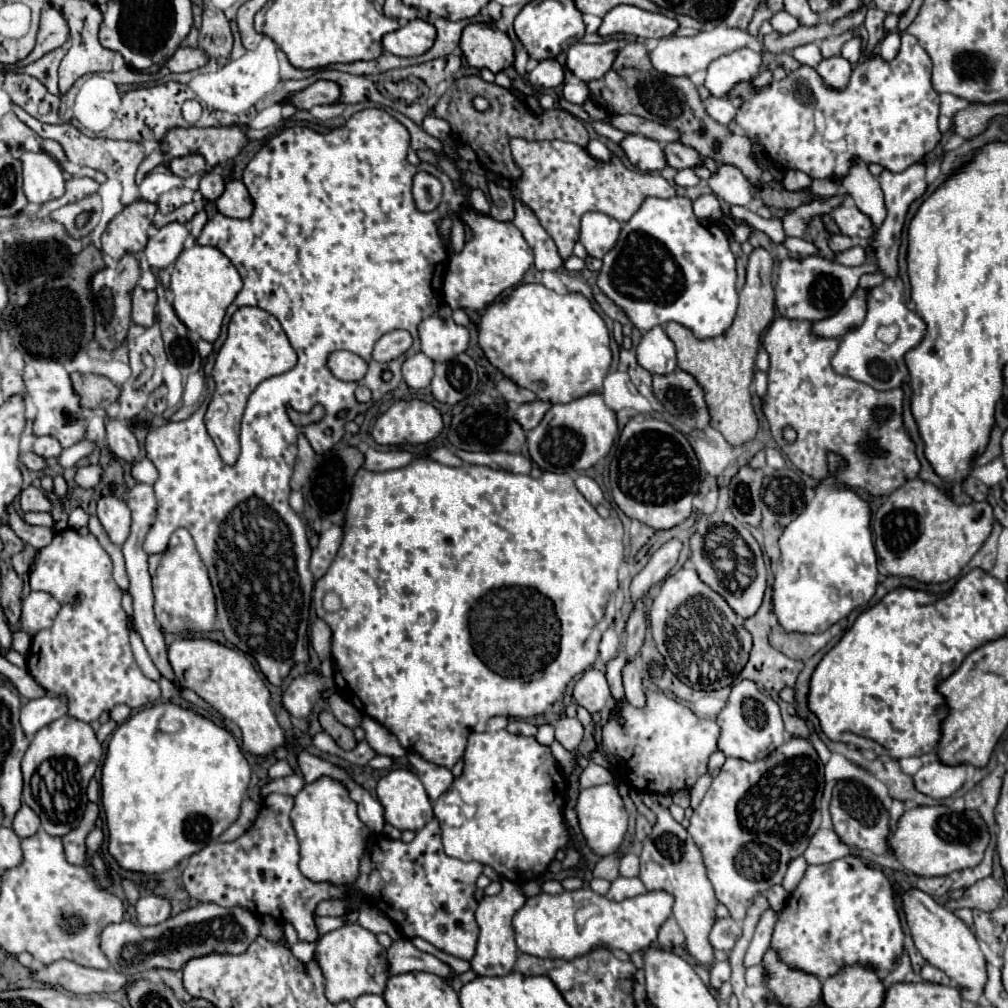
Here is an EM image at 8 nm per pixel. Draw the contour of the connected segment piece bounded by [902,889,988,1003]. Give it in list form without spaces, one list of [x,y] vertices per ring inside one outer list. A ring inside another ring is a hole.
[[[912,889],[904,893],[902,901],[904,901],[904,913],[908,919],[908,927],[912,931],[912,939],[920,955],[930,965],[942,969],[958,985],[964,1001],[978,1003],[984,993],[988,973],[986,973],[986,957],[980,951],[980,945],[974,933],[970,931],[970,927],[966,927],[962,919],[958,919],[952,911],[938,905],[930,895],[926,895],[920,889]]]

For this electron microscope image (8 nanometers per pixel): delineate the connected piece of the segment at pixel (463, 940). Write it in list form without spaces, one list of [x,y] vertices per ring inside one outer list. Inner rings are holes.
[[[432,819],[424,829],[416,831],[412,843],[388,837],[380,837],[378,841],[370,839],[360,861],[360,877],[352,887],[378,901],[380,907],[386,907],[380,911],[398,923],[398,929],[406,939],[420,937],[448,955],[470,961],[480,933],[474,919],[478,907],[474,891],[480,873],[480,863],[464,863],[444,853],[440,825]]]

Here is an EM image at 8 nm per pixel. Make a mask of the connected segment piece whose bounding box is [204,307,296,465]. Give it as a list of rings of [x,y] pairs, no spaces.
[[[240,307],[230,325],[228,325],[228,337],[222,345],[222,349],[216,355],[214,363],[214,381],[216,391],[208,405],[204,423],[208,429],[208,435],[212,437],[220,457],[224,463],[234,465],[240,455],[240,419],[246,407],[246,401],[250,393],[266,379],[274,375],[282,375],[290,371],[296,365],[296,351],[292,349],[282,325],[274,315],[260,307]]]

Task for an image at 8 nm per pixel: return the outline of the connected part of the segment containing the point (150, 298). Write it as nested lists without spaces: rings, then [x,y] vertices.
[[[136,287],[132,293],[132,323],[150,327],[154,323],[154,307],[156,307],[156,291],[144,291]]]

